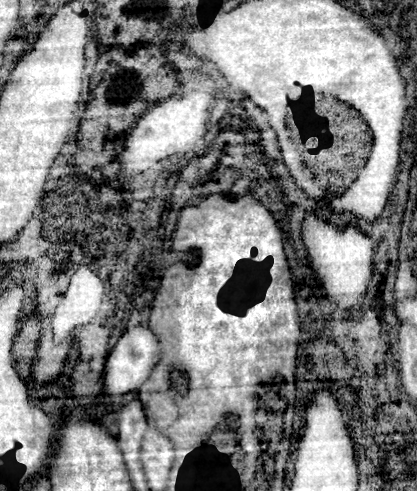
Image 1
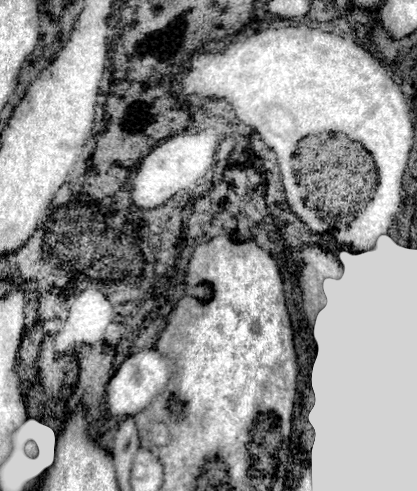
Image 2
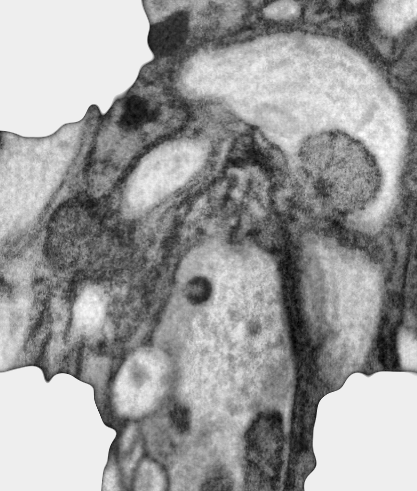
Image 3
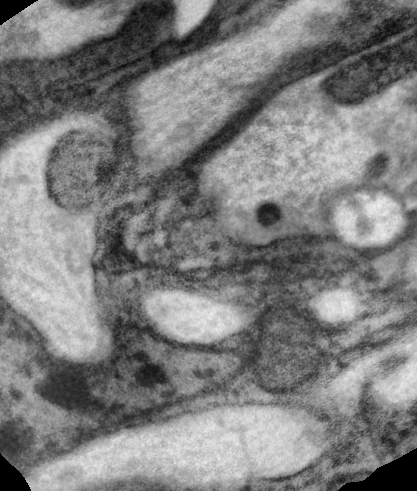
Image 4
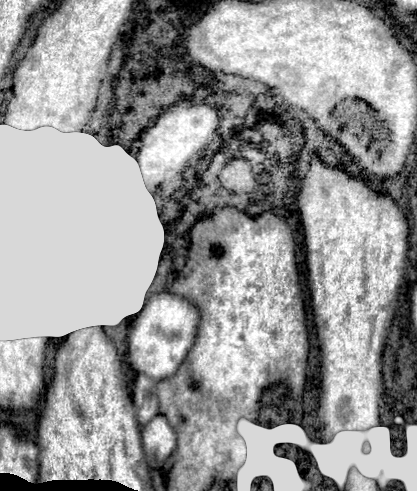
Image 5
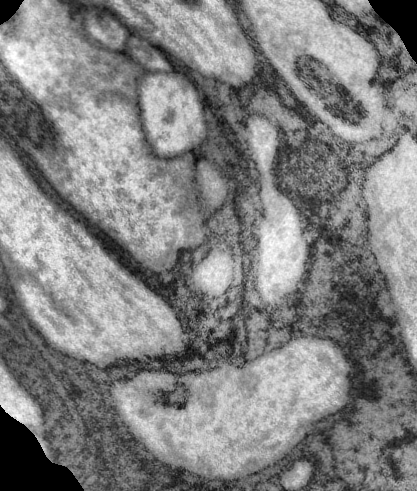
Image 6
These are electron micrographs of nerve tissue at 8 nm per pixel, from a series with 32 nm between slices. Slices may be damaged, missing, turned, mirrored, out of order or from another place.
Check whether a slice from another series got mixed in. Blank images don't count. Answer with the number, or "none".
none

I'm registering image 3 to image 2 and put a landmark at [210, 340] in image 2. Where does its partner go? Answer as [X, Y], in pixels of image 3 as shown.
[204, 341]

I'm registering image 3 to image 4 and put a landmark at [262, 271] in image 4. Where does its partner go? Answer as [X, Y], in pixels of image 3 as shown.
[154, 257]

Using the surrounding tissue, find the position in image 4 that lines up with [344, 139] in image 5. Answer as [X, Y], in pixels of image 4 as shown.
[93, 179]

